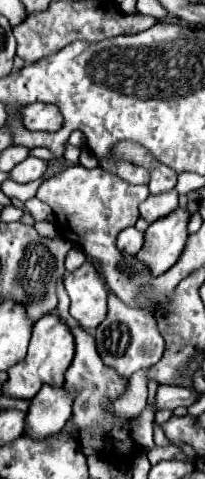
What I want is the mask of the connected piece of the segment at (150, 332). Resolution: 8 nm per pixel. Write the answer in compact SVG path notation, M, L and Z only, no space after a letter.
M109 291L107 305L109 305L107 317L95 329L97 351L99 351L101 359L105 361L105 365L113 367L117 373L121 373L125 377L131 377L135 371L139 371L143 367L155 365L161 359L163 349L165 349L165 343L163 343L163 337L161 337L161 333L157 329L155 317L145 309L127 307L111 291Z

